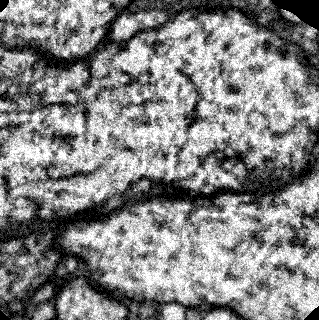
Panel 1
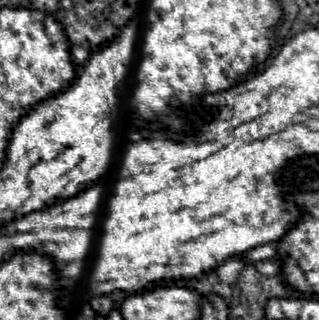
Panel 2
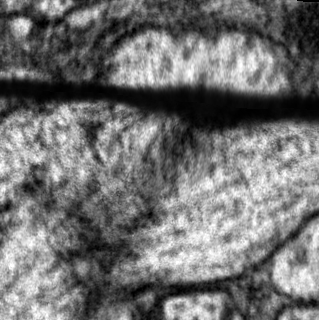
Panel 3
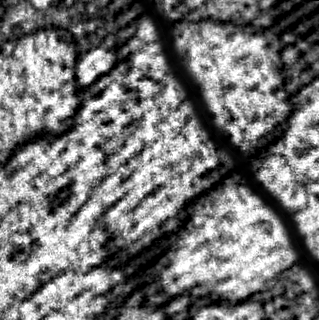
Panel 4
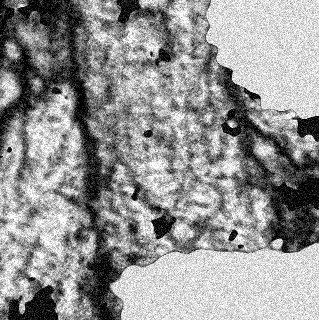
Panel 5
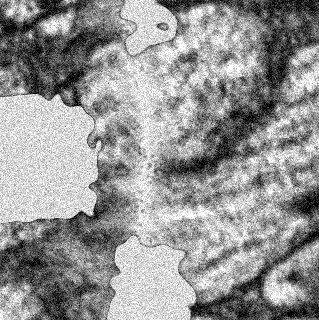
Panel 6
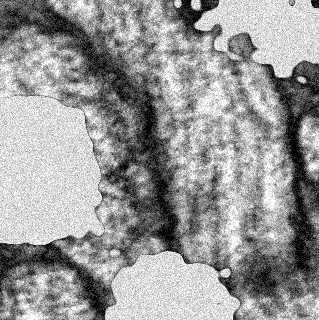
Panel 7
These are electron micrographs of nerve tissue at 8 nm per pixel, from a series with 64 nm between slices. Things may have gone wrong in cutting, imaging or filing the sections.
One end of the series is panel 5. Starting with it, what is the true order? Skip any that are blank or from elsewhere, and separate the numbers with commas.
5, 1, 4, 3, 6, 7, 2

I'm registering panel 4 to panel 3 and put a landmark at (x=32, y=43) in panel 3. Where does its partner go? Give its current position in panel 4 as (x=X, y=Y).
(x=52, y=9)

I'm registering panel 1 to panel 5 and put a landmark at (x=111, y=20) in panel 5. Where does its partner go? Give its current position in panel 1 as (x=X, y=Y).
(x=4, y=196)

